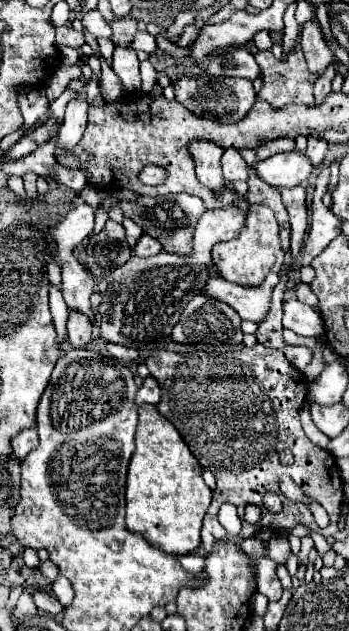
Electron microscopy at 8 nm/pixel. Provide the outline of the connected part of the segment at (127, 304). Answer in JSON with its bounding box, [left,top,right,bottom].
[96,205,246,349]

